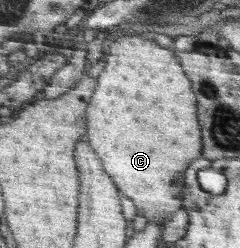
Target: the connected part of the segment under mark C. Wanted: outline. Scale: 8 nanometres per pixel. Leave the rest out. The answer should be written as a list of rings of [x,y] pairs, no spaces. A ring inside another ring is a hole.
[[[122,36],[113,42],[106,44],[106,62],[103,71],[96,78],[99,89],[95,88],[93,98],[90,100],[91,109],[86,109],[86,125],[91,125],[91,133],[87,133],[91,145],[95,145],[95,153],[99,153],[99,157],[103,157],[103,165],[107,165],[107,173],[111,173],[111,177],[115,177],[115,185],[119,185],[119,189],[123,189],[123,195],[127,195],[135,204],[136,213],[143,215],[147,221],[165,221],[168,222],[178,209],[182,208],[182,189],[183,189],[183,173],[187,169],[187,165],[201,157],[201,133],[199,133],[199,123],[197,123],[197,101],[195,95],[191,91],[191,81],[185,77],[179,59],[175,55],[175,51],[170,48],[163,48],[140,36]]]

